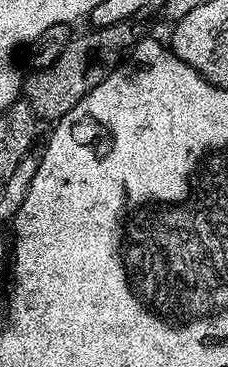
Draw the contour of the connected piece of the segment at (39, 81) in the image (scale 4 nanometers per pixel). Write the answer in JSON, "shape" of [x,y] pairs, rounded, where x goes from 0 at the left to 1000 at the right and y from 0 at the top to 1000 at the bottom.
{"shape":[[[553,60],[382,79],[368,95],[333,93],[311,117],[285,123],[285,144],[268,144],[232,177],[140,191],[140,204],[114,207],[92,259],[145,297],[154,322],[250,330],[285,319],[285,308],[303,308],[303,297],[320,297],[320,286],[373,264],[373,253],[425,243],[425,232],[443,232],[443,221],[461,221],[461,210],[522,183],[557,158],[557,142],[592,125],[601,93],[575,71],[570,60]]]}

